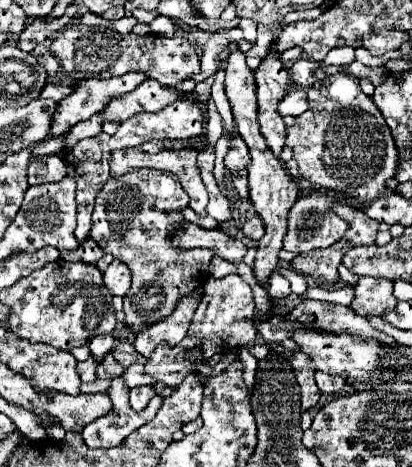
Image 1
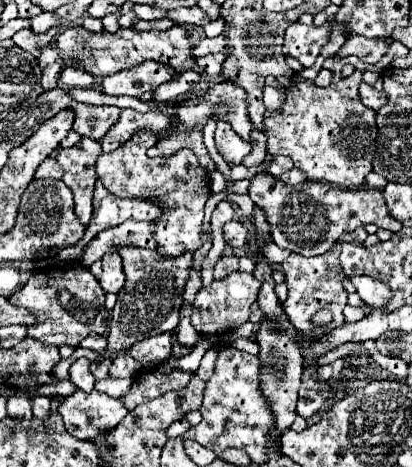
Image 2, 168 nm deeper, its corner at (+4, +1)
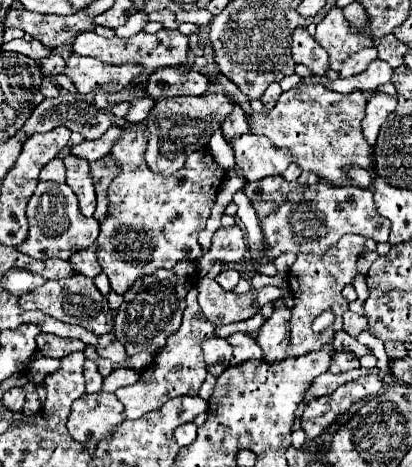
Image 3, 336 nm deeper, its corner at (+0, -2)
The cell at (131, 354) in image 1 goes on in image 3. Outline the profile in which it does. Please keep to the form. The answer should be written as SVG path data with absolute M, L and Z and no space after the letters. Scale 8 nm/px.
M117 368L113 370L105 382L103 382L103 390L105 392L115 392L117 388L123 388L123 386L131 386L139 380L139 372L133 370L133 368Z

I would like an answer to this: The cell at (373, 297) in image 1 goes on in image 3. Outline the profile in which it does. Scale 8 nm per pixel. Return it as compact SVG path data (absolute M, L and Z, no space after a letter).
M351 310L345 312L345 316L343 316L343 330L345 330L349 336L357 338L357 334L359 334L361 330L365 330L365 328L367 328L367 318L365 318L365 316L359 316L359 314L351 312Z

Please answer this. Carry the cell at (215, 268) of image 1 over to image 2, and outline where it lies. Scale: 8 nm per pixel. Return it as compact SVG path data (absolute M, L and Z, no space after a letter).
M221 257L219 263L215 265L215 279L225 279L227 275L239 271L239 259L233 257Z

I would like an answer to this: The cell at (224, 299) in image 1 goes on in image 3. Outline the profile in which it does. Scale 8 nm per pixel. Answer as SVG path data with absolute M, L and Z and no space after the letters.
M203 276L197 282L199 288L199 306L207 322L215 326L241 322L259 312L259 308L275 298L283 298L287 294L285 288L267 286L261 290L249 290L245 294L235 294L223 290L215 280Z

